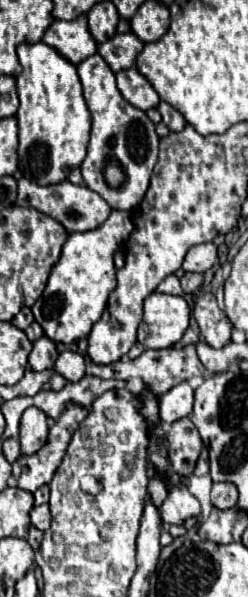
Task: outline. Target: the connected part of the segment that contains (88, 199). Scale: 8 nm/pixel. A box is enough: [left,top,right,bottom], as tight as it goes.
[17,178,111,232]

